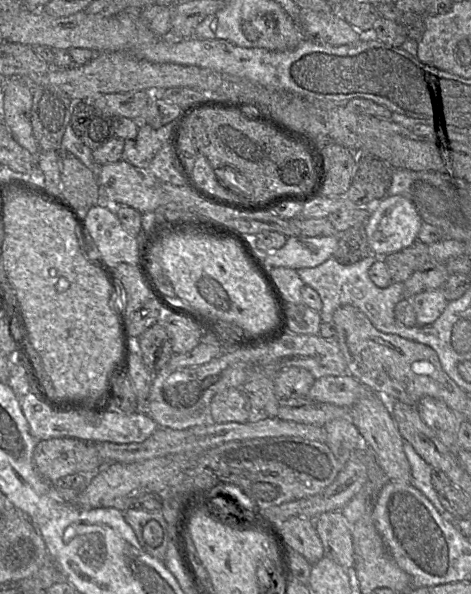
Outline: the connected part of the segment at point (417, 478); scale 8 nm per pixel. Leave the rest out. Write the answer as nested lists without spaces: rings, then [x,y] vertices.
[[[404,441],[403,449],[411,466],[411,484],[433,503],[442,516],[448,517],[448,511],[440,502],[439,494],[431,482],[433,468],[415,451],[410,443]]]

